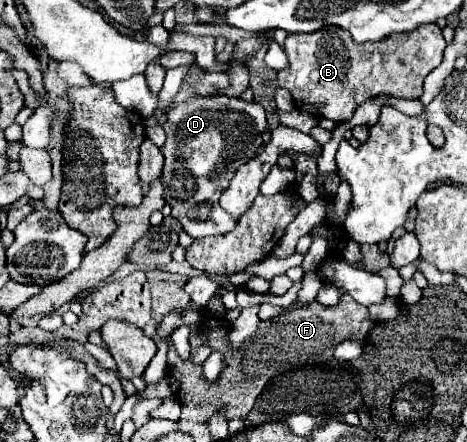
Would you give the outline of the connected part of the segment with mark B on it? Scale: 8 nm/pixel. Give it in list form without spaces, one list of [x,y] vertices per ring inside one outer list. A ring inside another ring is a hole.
[[[436,23],[430,27],[418,27],[418,31],[412,31],[412,35],[390,35],[390,39],[364,45],[352,43],[350,35],[346,35],[340,27],[324,27],[314,35],[288,35],[284,51],[290,59],[290,67],[278,71],[278,85],[290,91],[300,111],[332,121],[348,121],[352,119],[356,107],[368,97],[390,95],[398,99],[418,99],[418,95],[422,95],[426,75],[442,63],[444,47],[446,41],[442,37],[442,29]]]

